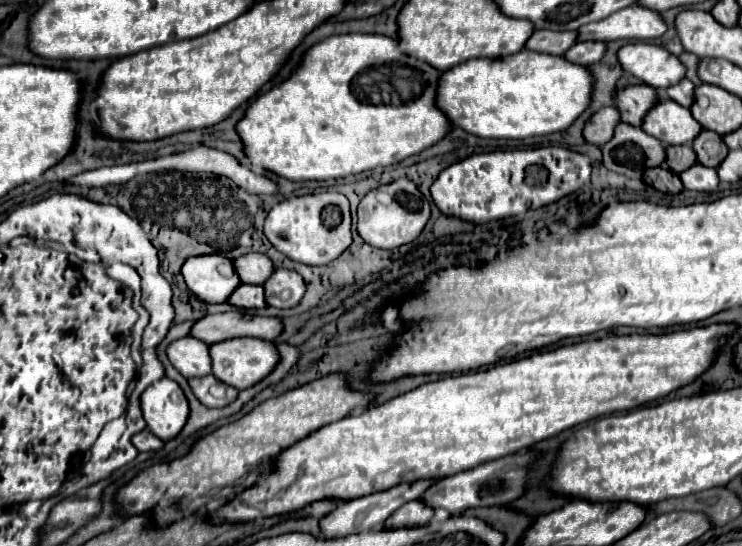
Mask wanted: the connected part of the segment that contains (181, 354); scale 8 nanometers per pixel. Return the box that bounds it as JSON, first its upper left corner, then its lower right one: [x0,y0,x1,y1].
[166,337,212,379]

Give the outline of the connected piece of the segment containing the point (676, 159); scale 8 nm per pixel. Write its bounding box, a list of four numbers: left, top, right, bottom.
[666,145,696,173]

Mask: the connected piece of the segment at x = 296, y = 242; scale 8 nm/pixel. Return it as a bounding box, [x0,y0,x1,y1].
[264,193,352,266]

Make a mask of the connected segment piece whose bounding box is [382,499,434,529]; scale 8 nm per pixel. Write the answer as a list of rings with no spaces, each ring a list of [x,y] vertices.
[[[410,501],[402,505],[396,513],[384,521],[384,529],[398,529],[398,527],[416,527],[416,525],[426,525],[428,519],[434,515],[434,509],[426,507],[422,501]]]

